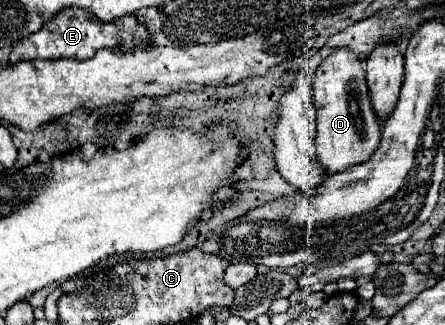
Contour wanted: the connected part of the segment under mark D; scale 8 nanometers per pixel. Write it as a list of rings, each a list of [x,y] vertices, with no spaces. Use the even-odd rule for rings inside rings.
[[[333,47],[315,71],[315,107],[317,107],[317,155],[329,175],[343,173],[369,161],[379,147],[381,123],[371,107],[365,65],[349,47]]]

